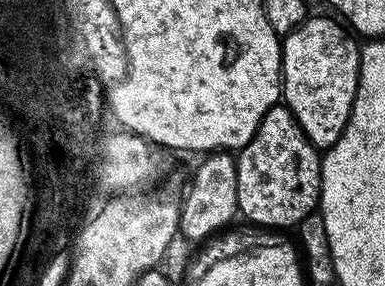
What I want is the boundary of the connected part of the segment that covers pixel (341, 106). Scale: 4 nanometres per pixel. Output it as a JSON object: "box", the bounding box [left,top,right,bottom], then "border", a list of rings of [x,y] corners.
{"box":[281,17,362,152],"border":[[[307,17],[306,22],[300,24],[300,28],[288,32],[282,38],[281,101],[296,116],[311,144],[322,152],[329,150],[332,144],[336,144],[336,140],[340,140],[348,124],[348,116],[356,100],[358,69],[362,63],[359,43],[354,43],[355,35],[337,17],[334,18]]]}

